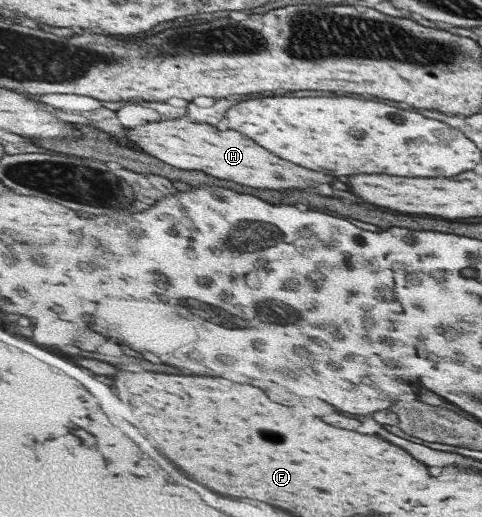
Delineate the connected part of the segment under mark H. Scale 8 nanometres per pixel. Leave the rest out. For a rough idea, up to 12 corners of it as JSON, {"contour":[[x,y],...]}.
{"contour":[[187,120],[129,130],[143,152],[251,188],[335,178],[235,130]]}

